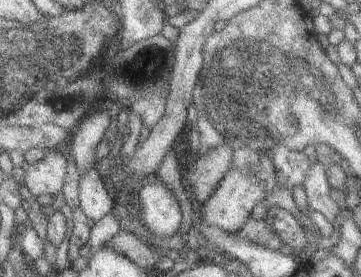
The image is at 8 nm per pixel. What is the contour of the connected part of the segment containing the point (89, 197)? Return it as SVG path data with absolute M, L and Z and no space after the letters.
M97 168L82 172L78 180L78 192L82 212L94 222L110 213L116 204L106 190Z

